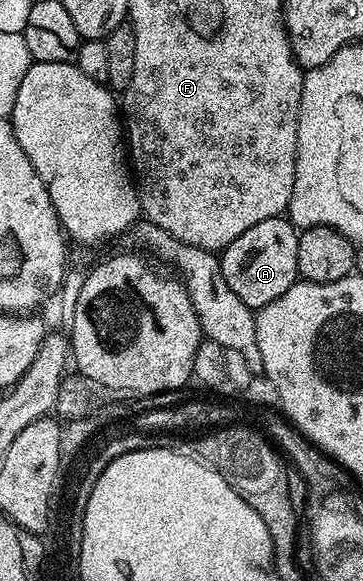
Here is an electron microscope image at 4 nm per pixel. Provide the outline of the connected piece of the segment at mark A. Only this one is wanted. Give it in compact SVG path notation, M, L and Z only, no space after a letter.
M284 215L275 218L263 218L263 222L255 222L251 230L239 234L235 242L231 242L220 253L221 273L227 278L227 286L235 294L239 294L239 302L247 307L259 310L275 298L280 298L297 283L297 267L299 266L299 232L293 223Z

